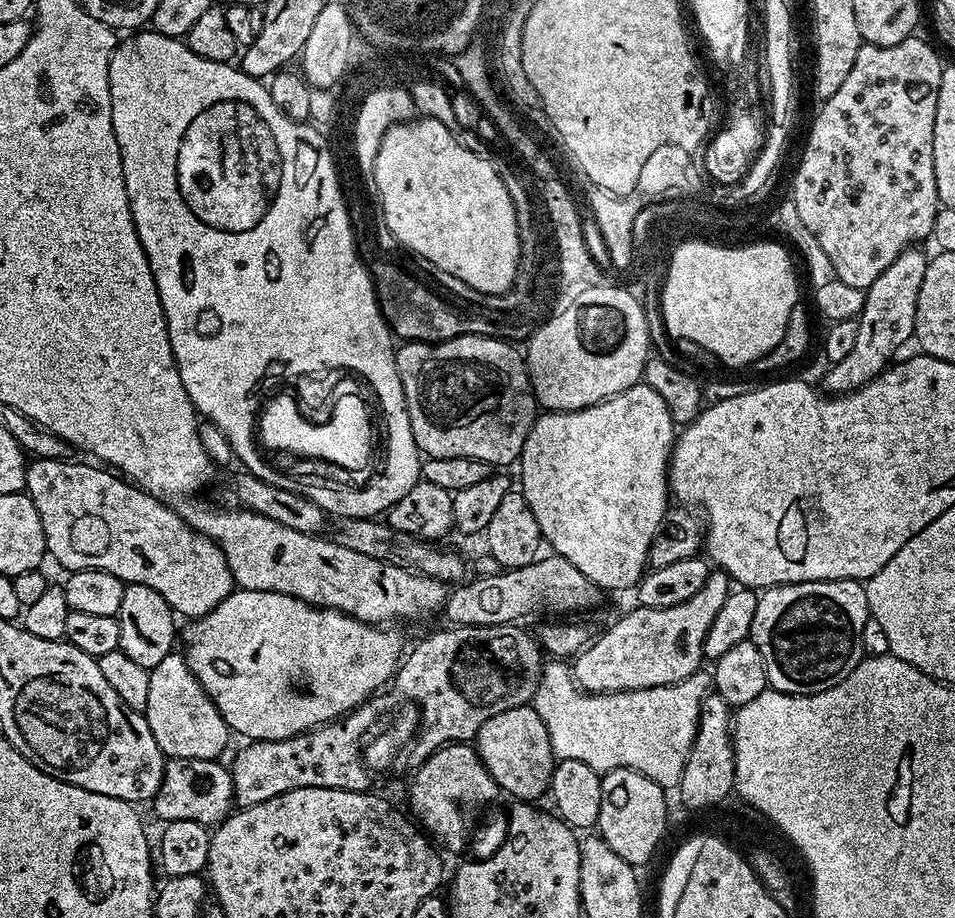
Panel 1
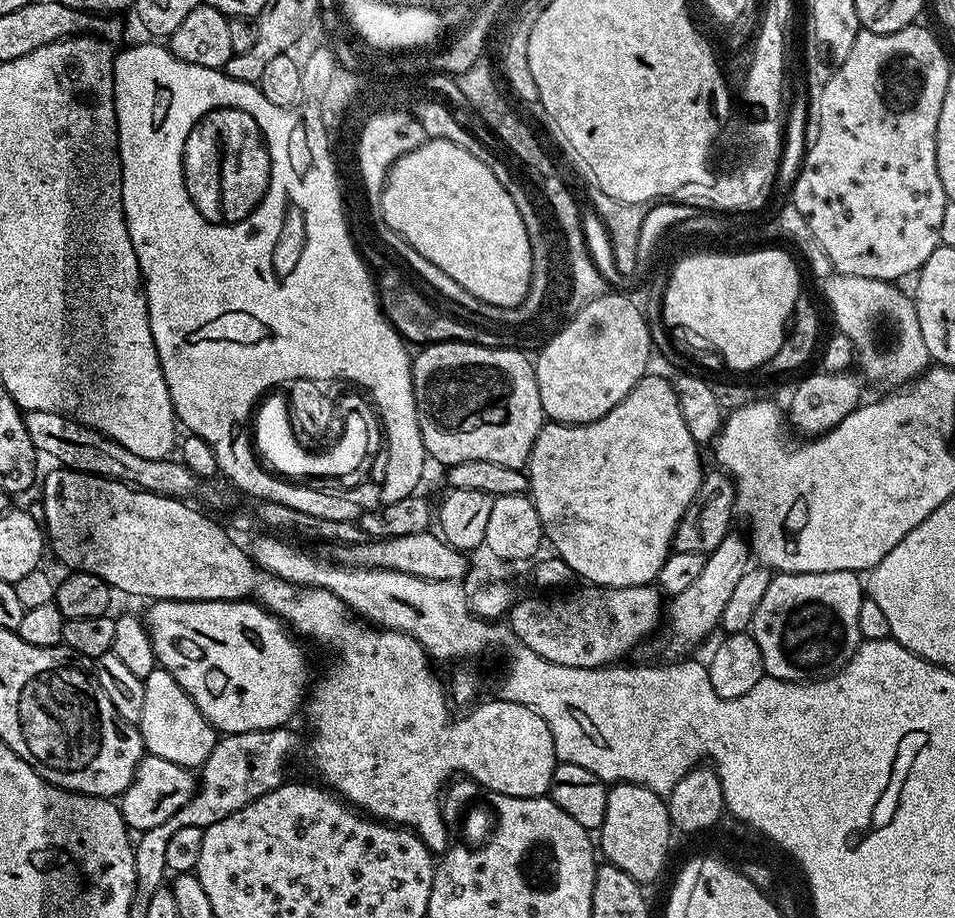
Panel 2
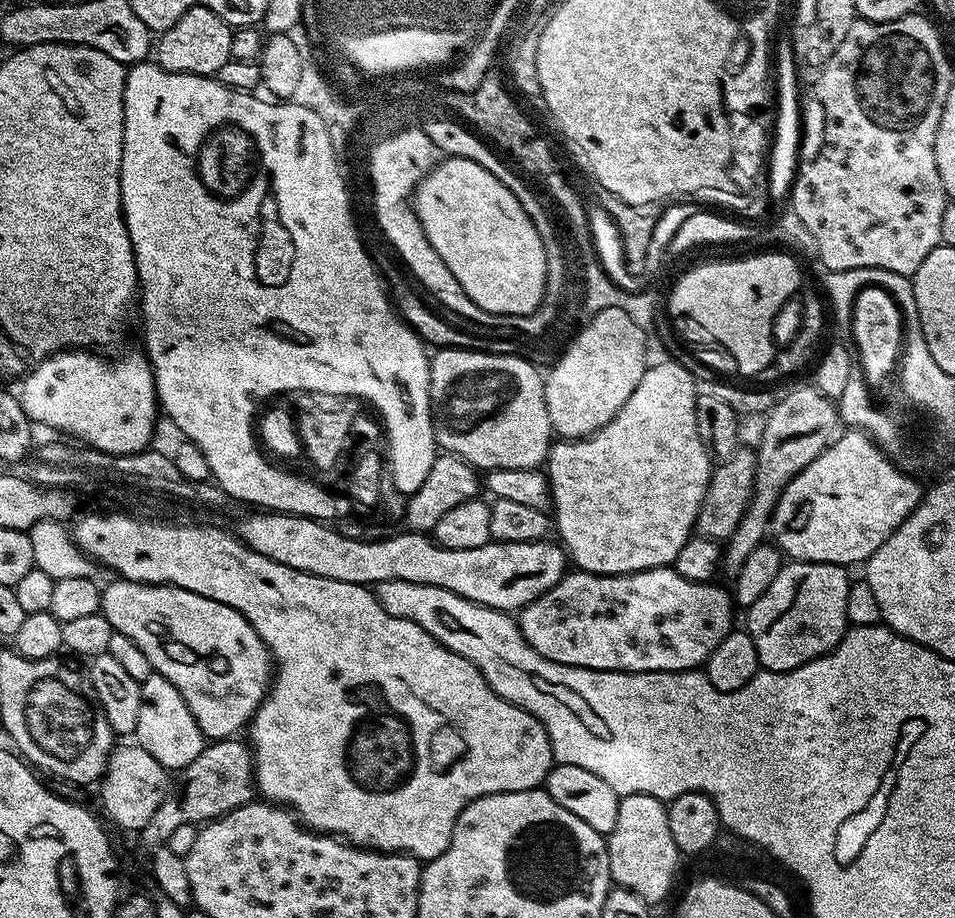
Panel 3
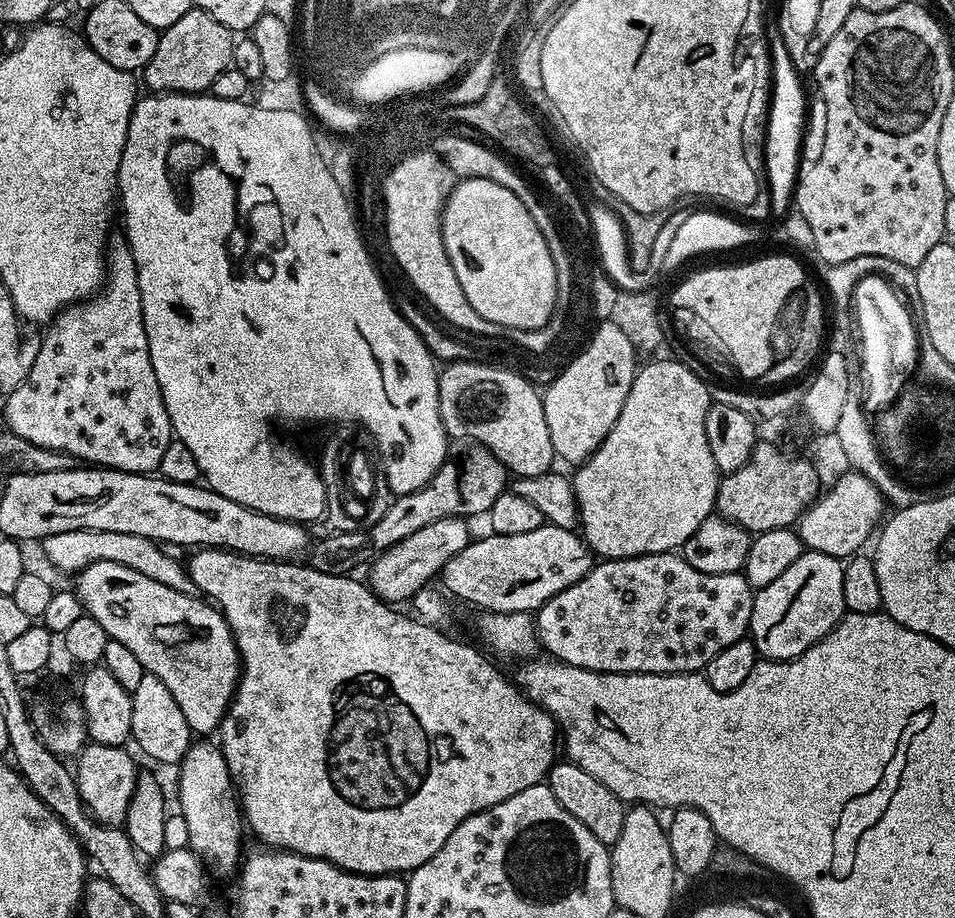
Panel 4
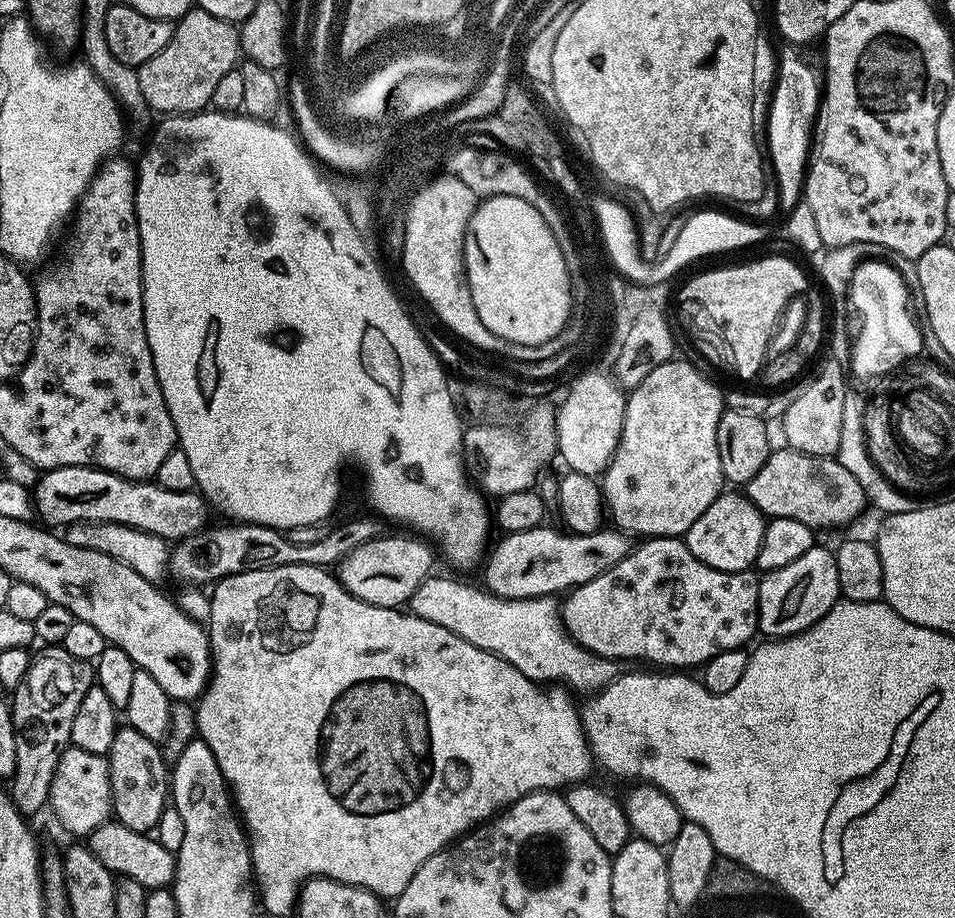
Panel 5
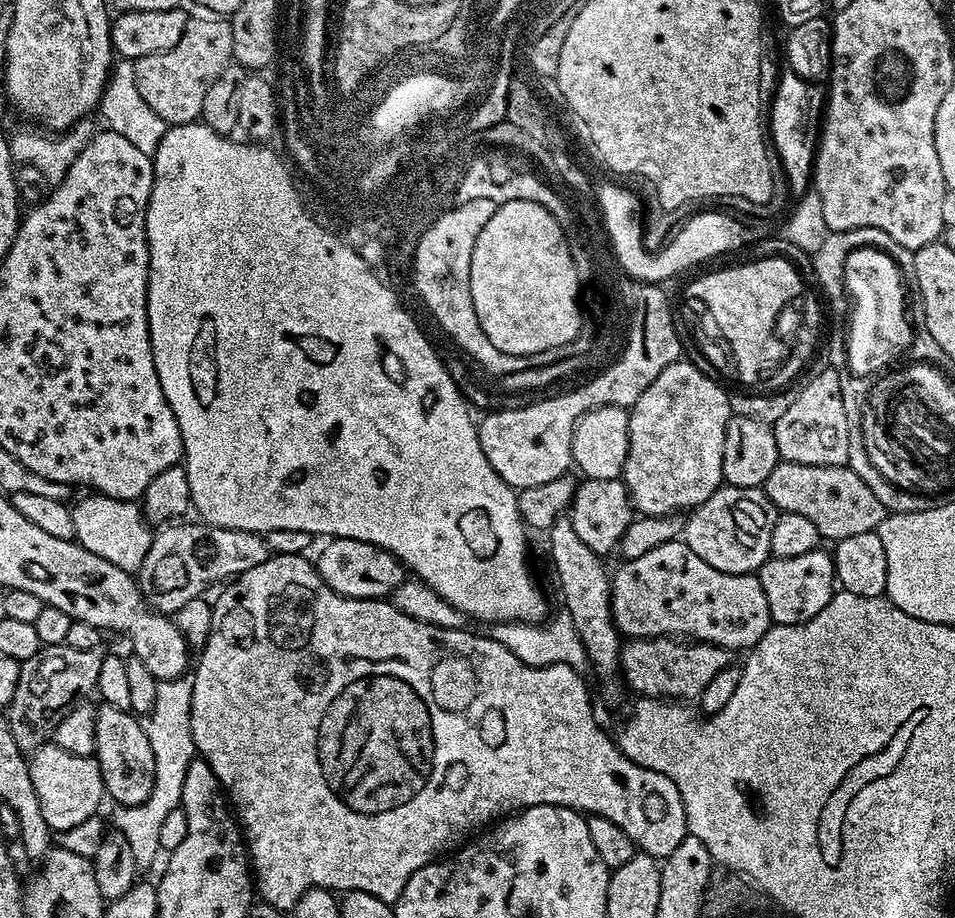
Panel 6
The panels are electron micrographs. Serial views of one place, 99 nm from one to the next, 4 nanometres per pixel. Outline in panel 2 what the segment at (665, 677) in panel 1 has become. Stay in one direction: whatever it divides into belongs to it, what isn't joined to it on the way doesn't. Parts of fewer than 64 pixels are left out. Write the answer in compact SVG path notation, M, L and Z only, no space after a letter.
M729 534L714 546L712 552L704 557L702 574L688 589L682 590L682 594L671 597L669 606L666 608L666 619L662 624L664 637L660 640L660 648L668 658L684 658L692 652L712 631L720 628L722 610L730 603L731 596L742 579L742 574L750 567L750 544L743 535Z

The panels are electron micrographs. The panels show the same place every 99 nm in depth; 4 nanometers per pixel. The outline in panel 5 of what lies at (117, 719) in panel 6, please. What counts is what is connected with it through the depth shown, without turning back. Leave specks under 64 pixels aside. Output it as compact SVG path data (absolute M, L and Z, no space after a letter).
M120 726L106 759L115 819L135 832L151 833L158 818L162 818L162 810L170 804L170 764L161 745L146 738L146 734L138 734L138 730Z

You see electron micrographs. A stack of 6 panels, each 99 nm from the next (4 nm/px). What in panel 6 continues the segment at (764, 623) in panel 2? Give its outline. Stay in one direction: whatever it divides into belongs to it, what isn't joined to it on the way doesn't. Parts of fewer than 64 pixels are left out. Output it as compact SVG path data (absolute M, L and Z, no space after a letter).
M817 550L810 554L798 554L798 558L770 558L758 569L762 590L766 590L766 602L770 602L773 625L801 624L830 602L837 591L836 571L831 555Z

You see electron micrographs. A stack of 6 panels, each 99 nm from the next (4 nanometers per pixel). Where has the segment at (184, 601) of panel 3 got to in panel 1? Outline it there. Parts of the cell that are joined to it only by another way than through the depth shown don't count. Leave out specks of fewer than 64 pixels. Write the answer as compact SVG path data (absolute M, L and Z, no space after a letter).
M241 588L234 590L214 610L210 610L205 616L193 619L185 623L182 628L182 655L188 661L194 678L206 690L206 694L214 702L214 706L222 714L222 718L228 723L229 729L240 736L248 736L249 741L254 740L281 740L297 736L300 732L308 732L317 724L327 724L329 720L338 720L348 715L349 712L361 707L367 696L372 696L384 683L391 681L396 675L396 669L402 660L405 651L404 640L395 632L392 626L377 626L364 624L352 616L346 616L342 612L335 612L333 608L317 608L300 600L296 596L287 596L277 592L263 592L262 590L246 590Z

